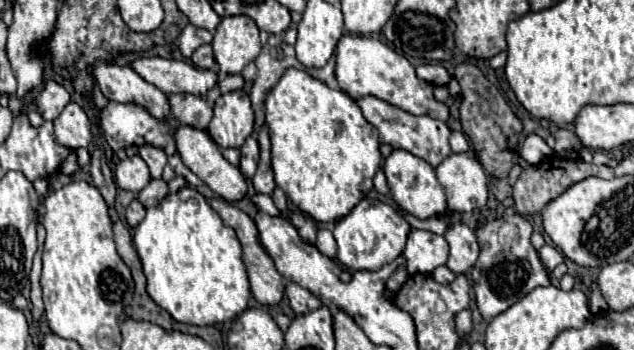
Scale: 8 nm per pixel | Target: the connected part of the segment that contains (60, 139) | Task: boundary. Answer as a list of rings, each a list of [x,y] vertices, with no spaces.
[[[71,101],[61,115],[53,121],[55,125],[55,139],[57,143],[69,147],[69,149],[77,149],[77,147],[87,147],[93,139],[91,133],[91,121],[87,117],[87,113],[83,111],[81,105],[77,105],[75,101]]]

